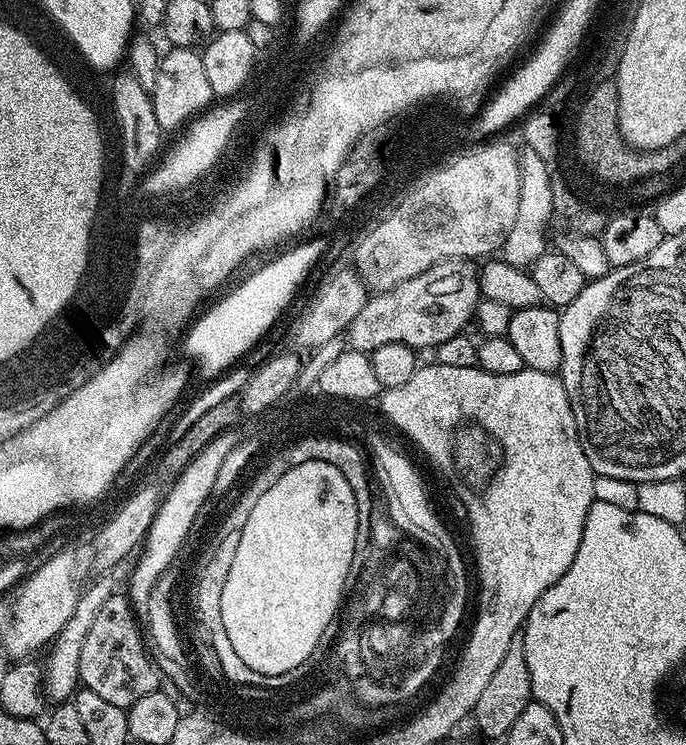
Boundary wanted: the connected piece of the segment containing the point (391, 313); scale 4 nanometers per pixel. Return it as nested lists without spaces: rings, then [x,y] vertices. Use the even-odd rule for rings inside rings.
[[[444,260],[390,290],[369,295],[362,310],[358,310],[358,318],[350,322],[347,347],[370,354],[378,346],[402,342],[417,350],[434,350],[446,338],[461,335],[467,329],[464,327],[473,323],[481,299],[477,265],[470,260]]]

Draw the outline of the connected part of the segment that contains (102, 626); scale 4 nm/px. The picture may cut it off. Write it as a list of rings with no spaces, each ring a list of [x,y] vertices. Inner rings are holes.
[[[117,594],[106,598],[98,614],[94,614],[94,623],[86,633],[86,642],[82,642],[82,658],[78,658],[79,683],[94,690],[94,694],[99,694],[106,702],[125,710],[134,706],[138,698],[146,698],[146,694],[157,691],[162,675],[149,649],[148,652],[144,649],[146,640],[141,625],[140,628],[136,625],[135,615],[137,613],[127,595]]]

